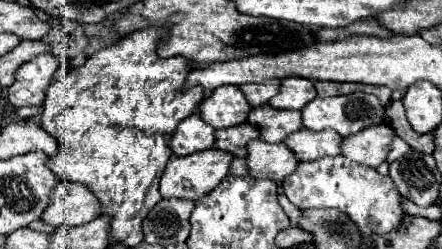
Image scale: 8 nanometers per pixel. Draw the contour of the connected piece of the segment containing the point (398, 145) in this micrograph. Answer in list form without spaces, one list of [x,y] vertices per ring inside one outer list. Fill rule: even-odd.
[[[397,135],[393,137],[393,141],[391,141],[391,145],[389,145],[389,153],[387,153],[387,163],[391,163],[391,161],[395,161],[395,159],[399,159],[405,151],[409,151],[411,147],[403,141],[403,139],[399,139]]]

